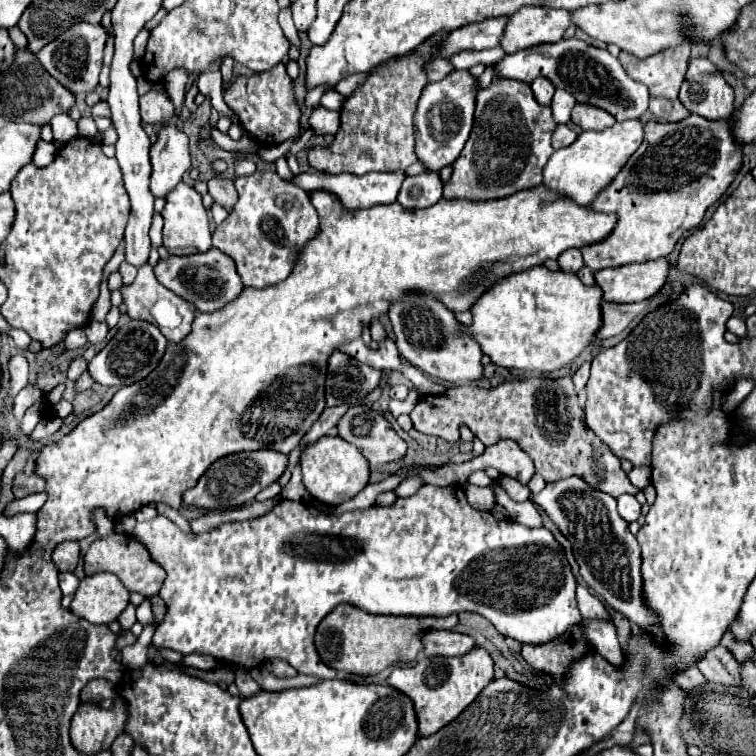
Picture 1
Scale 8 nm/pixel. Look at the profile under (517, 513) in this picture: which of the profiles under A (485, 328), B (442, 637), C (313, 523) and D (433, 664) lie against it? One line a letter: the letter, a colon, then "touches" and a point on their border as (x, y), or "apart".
A: apart
B: apart
C: touches (524, 524)
D: apart

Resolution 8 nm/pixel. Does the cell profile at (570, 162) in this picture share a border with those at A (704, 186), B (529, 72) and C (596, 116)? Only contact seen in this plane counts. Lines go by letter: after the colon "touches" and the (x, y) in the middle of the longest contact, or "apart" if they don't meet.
A: touches (624, 166)
B: touches (627, 120)
C: touches (599, 130)

